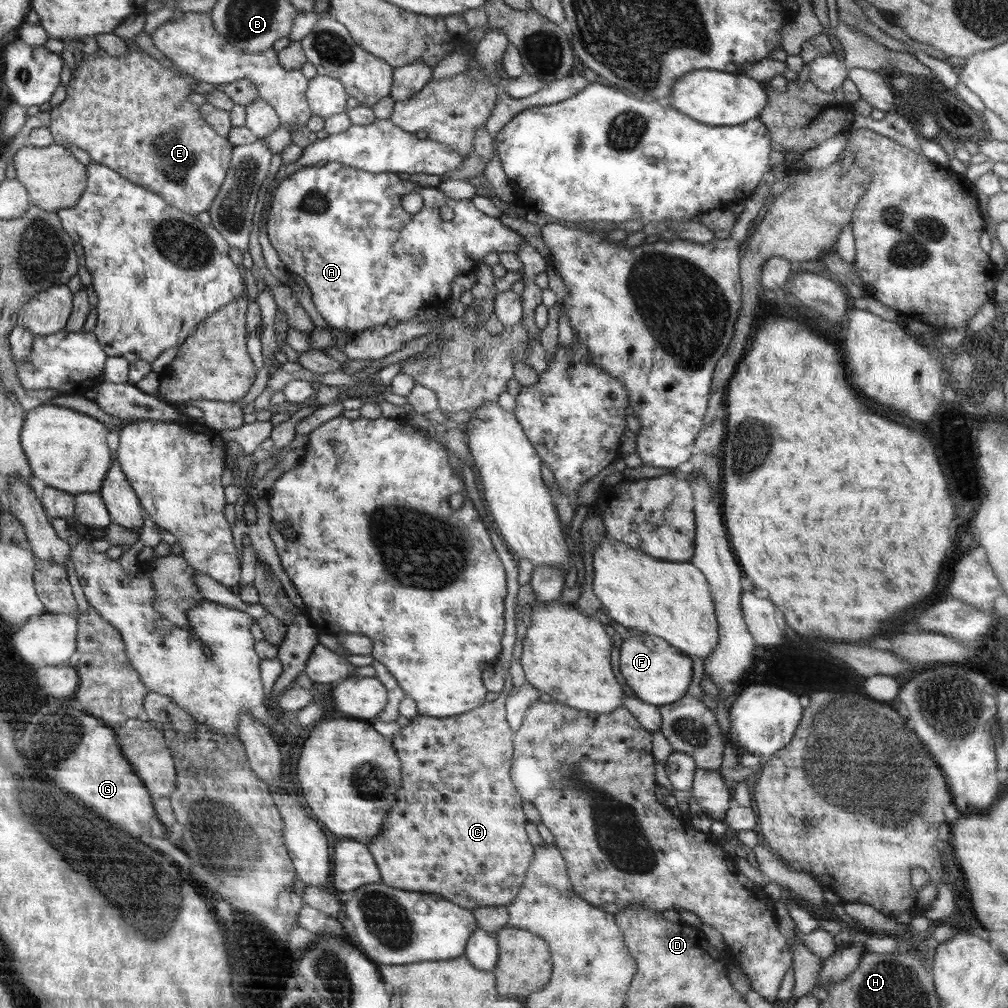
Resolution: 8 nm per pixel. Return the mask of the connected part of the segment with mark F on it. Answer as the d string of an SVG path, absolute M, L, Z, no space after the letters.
M636 632L623 640L620 646L620 672L638 699L661 707L680 700L690 682L692 682L692 660L680 654L678 649L670 646L666 640L655 635L636 636Z

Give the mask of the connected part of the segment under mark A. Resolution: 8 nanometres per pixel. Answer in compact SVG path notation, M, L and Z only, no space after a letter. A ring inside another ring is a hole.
M327 163L326 165L314 165L296 170L293 174L286 176L281 180L274 190L274 196L271 199L270 214L267 219L267 234L276 249L278 257L284 263L284 267L290 275L298 275L302 277L312 292L312 300L320 316L326 321L326 324L340 331L350 332L351 334L359 334L362 331L374 327L382 327L387 324L388 320L396 319L400 321L408 321L414 319L418 314L418 310L423 306L431 306L436 309L444 306L450 300L451 285L458 275L464 275L474 271L477 262L482 256L495 252L520 252L522 244L525 240L517 231L512 230L504 225L500 219L486 216L484 212L480 212L471 199L454 200L442 190L436 187L422 187L414 184L410 180L402 180L396 173L370 173L363 169L352 168L350 166L339 163ZM416 192L422 196L424 207L417 214L409 214L402 208L401 201L404 194ZM448 206L454 212L454 219L451 221L442 220L440 217L440 208Z

